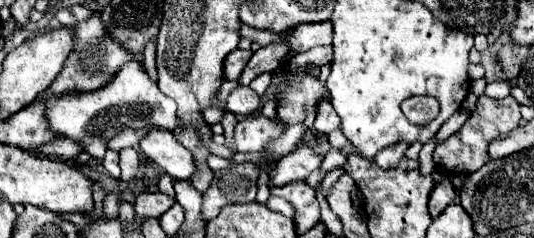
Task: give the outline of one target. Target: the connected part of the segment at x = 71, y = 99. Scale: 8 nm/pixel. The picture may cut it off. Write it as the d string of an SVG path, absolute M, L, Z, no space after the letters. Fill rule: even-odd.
M140 62L124 64L122 70L112 78L112 82L96 92L68 92L60 98L52 98L50 102L46 102L46 118L50 120L50 126L54 128L54 132L58 132L58 136L80 142L84 150L98 160L104 158L106 140L110 140L124 128L140 130L144 126L156 124L166 130L174 130L178 128L178 124L182 124L174 112L172 100L158 90L156 82L148 78Z

